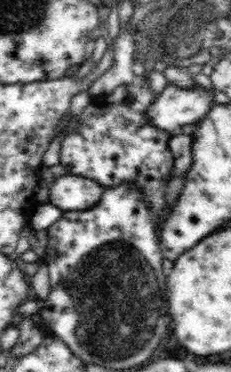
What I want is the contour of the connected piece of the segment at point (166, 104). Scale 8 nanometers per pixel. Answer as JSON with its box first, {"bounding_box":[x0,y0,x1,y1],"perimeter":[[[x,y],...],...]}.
{"bounding_box":[146,82,215,136],"perimeter":[[[168,82],[159,99],[146,109],[153,125],[174,136],[183,125],[201,123],[215,103],[211,89],[202,86],[183,87]]]}

